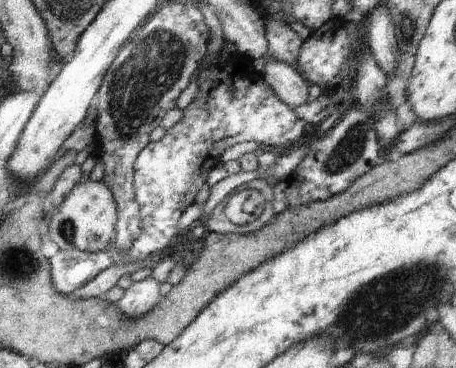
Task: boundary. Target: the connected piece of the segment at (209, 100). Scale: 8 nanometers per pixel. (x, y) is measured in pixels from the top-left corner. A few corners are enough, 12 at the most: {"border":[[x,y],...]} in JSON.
{"border":[[252,60],[200,67],[183,120],[134,164],[142,235],[128,251],[59,250],[70,295],[165,250],[227,148],[279,152],[307,122]]}

